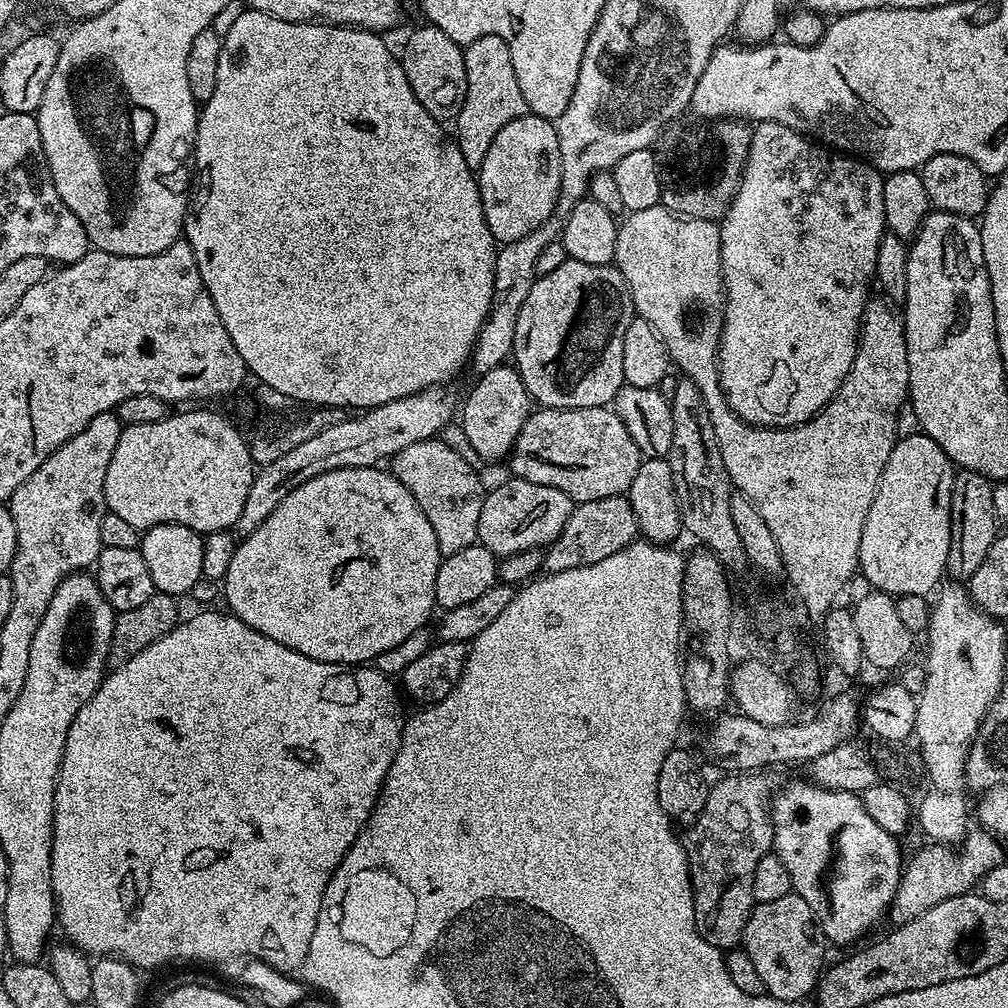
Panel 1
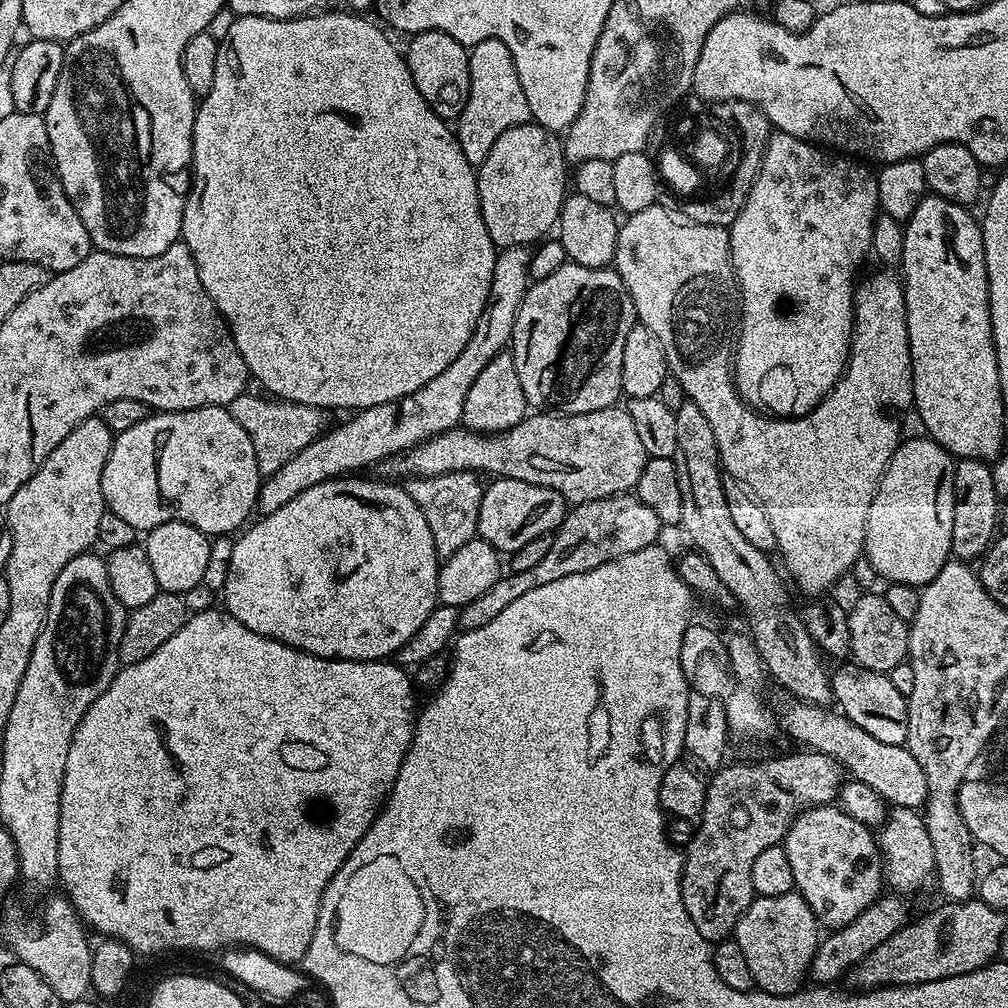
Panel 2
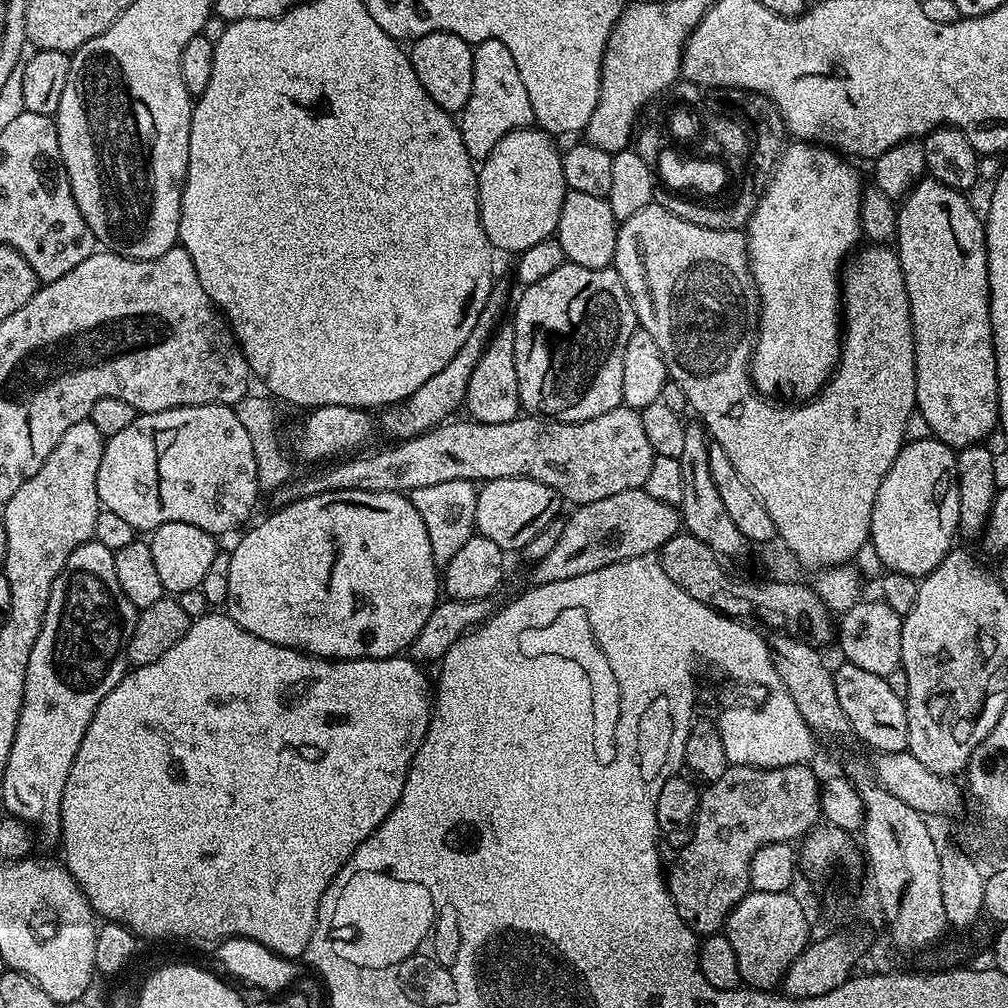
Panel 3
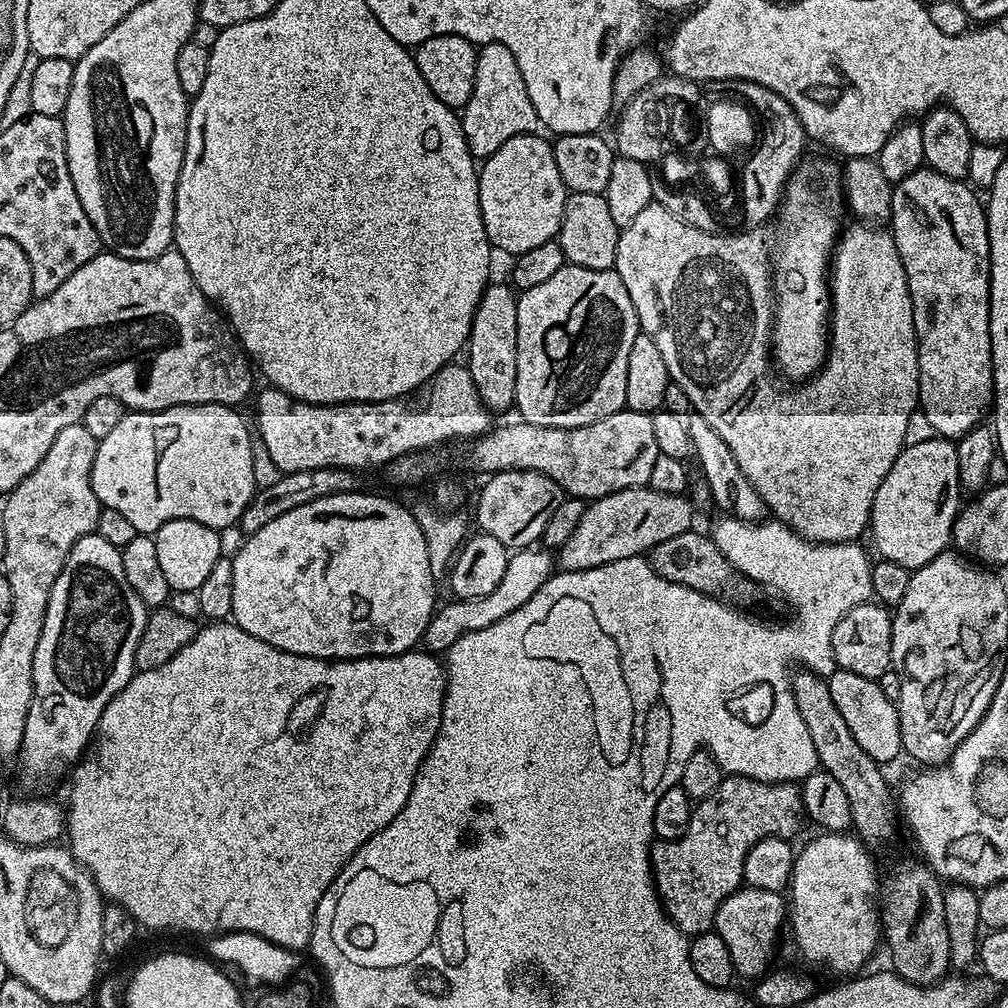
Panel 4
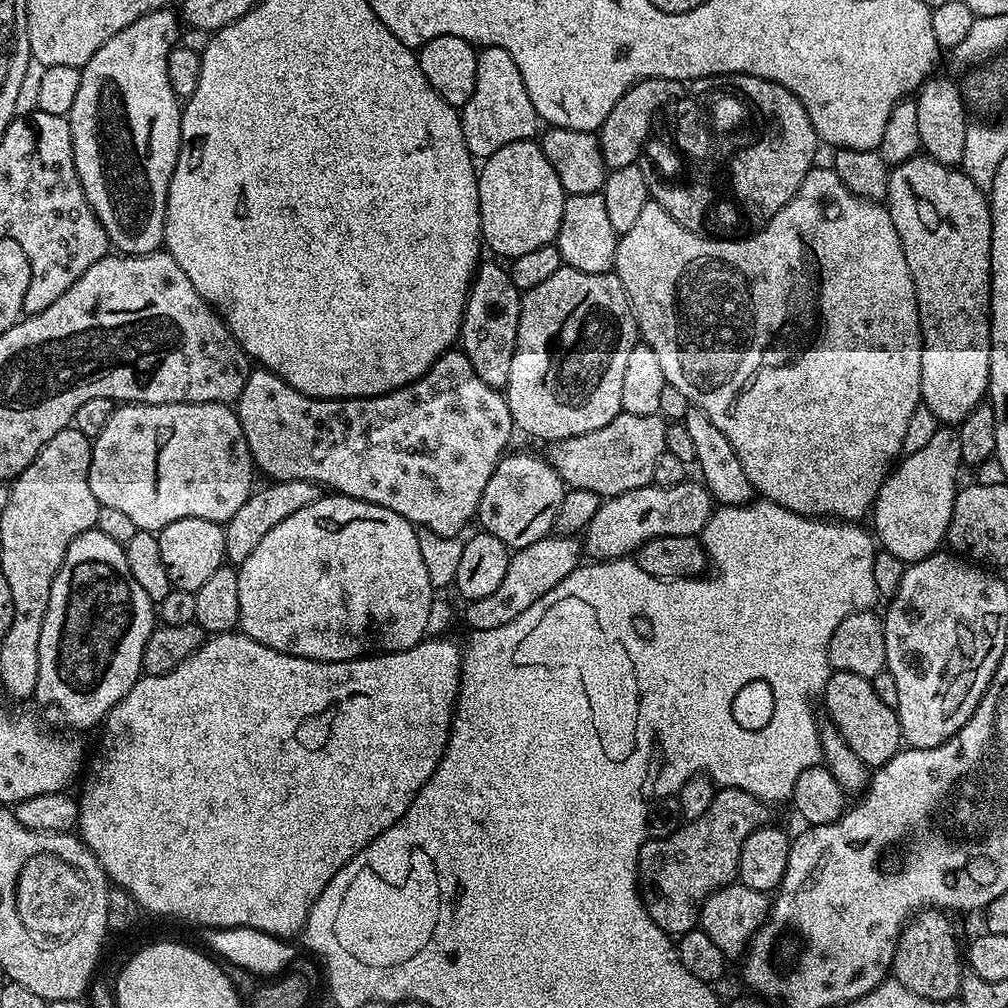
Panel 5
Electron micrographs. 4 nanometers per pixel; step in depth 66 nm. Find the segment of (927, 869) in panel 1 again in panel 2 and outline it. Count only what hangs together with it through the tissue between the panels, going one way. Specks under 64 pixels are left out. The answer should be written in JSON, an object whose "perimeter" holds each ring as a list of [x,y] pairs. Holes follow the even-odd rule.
{"perimeter":[[[900,894],[881,895],[880,899],[873,902],[869,908],[862,910],[862,914],[858,914],[858,918],[854,918],[854,922],[829,931],[821,939],[820,945],[816,947],[810,969],[811,979],[816,979],[817,985],[832,986],[835,985],[834,982],[839,976],[847,977],[851,973],[852,967],[860,962],[866,954],[870,954],[870,950],[882,946],[882,942],[886,942],[886,938],[890,938],[897,930],[909,923],[908,904],[904,900],[907,899]]]}

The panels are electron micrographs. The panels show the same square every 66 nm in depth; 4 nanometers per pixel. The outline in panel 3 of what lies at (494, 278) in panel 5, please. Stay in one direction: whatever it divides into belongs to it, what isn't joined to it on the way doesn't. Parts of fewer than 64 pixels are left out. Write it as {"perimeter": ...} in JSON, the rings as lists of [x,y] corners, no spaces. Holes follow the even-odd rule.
{"perimeter":[[[501,323],[488,339],[486,350],[482,350],[482,358],[478,358],[478,366],[474,366],[474,374],[470,374],[463,407],[468,408],[467,415],[477,424],[510,422],[521,415],[518,366],[514,362],[514,330],[511,323]]]}

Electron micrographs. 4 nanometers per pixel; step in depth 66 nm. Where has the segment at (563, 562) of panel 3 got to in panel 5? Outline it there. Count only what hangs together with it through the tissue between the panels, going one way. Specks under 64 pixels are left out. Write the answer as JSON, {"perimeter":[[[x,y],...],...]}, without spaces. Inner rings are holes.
{"perimeter":[[[685,482],[678,486],[649,486],[609,496],[601,503],[598,514],[582,534],[582,548],[593,561],[628,558],[650,538],[663,536],[695,536],[703,533],[714,511],[712,495],[703,483]]]}

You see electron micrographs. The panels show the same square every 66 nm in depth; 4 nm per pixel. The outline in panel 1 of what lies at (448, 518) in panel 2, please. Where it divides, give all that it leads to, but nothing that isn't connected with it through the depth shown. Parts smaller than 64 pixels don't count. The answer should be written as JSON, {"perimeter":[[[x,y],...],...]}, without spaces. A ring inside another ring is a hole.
{"perimeter":[[[440,438],[423,440],[398,450],[398,454],[390,458],[390,471],[414,494],[414,502],[422,506],[422,514],[430,518],[434,538],[438,538],[438,550],[441,557],[445,557],[477,543],[478,518],[482,518],[486,487],[471,462],[442,441]]]}

